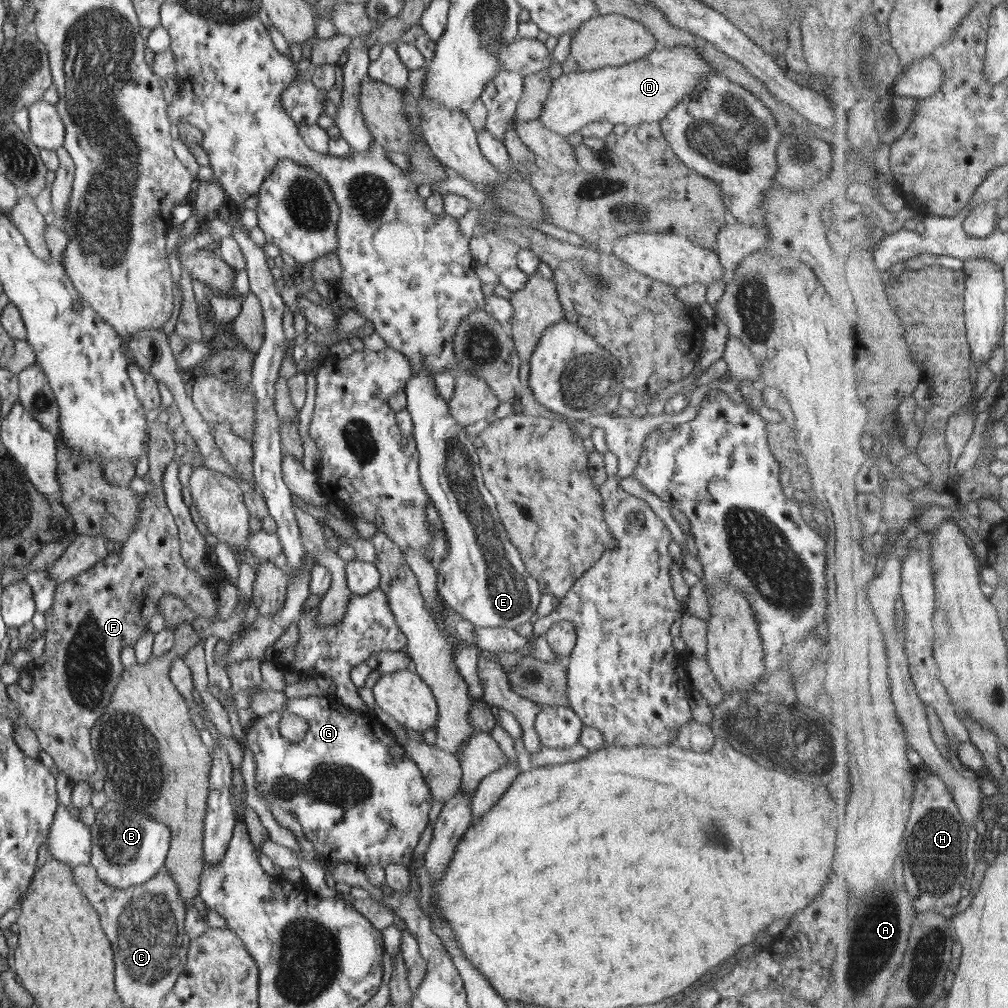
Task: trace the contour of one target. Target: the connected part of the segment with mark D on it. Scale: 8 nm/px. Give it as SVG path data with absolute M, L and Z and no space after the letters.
M690 46L657 47L651 54L638 60L615 67L605 66L598 70L574 71L552 81L549 94L543 102L538 121L548 130L563 137L580 133L589 122L608 121L613 125L625 124L628 127L640 123L660 122L666 113L686 95L697 91L697 82L710 71L716 71L708 58Z

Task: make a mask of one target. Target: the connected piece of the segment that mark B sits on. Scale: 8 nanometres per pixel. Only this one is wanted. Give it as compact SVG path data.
M107 801L101 809L96 809L95 816L96 824L89 827L92 836L90 865L106 886L128 890L148 882L164 867L171 840L166 824L116 801Z

